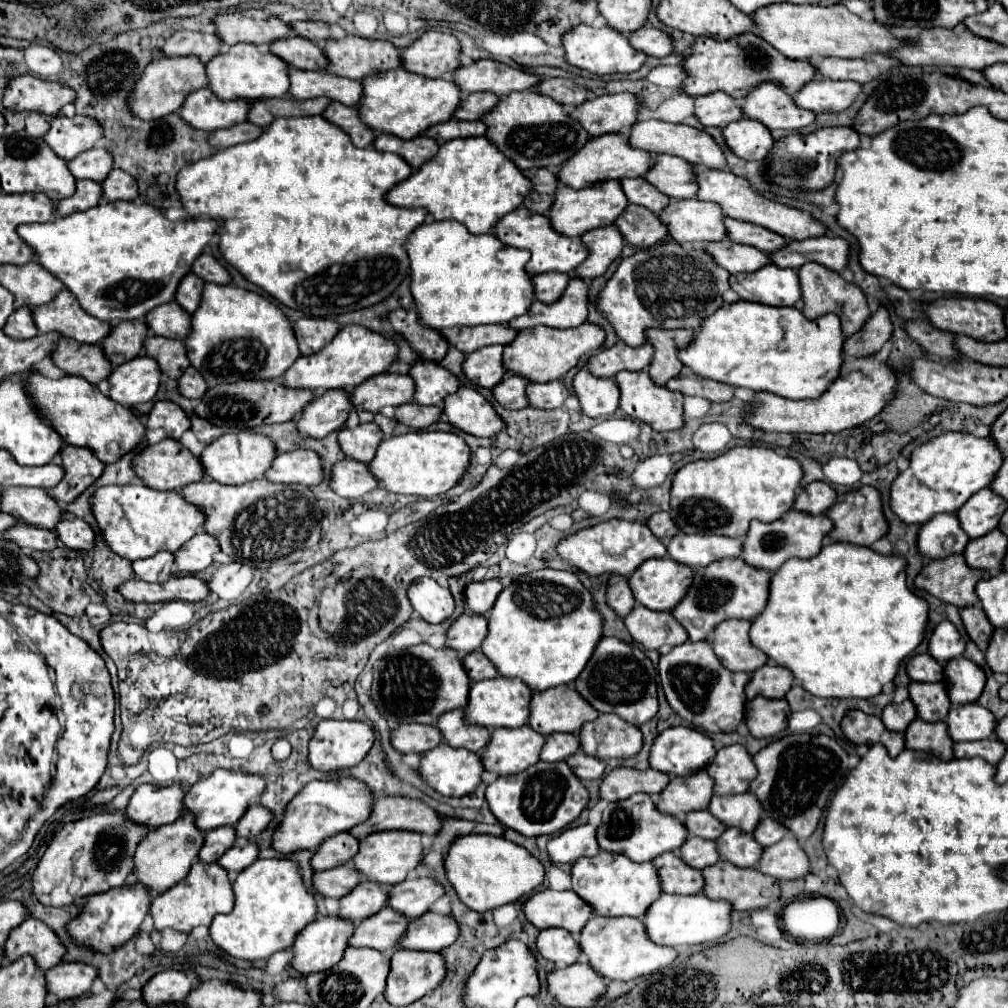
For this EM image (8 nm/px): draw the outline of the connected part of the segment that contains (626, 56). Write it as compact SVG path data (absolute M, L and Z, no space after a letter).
M578 25L572 31L568 31L562 37L562 47L564 47L564 57L566 63L578 69L586 69L590 73L596 75L610 75L610 73L632 73L636 69L640 69L640 65L644 63L646 55L642 55L640 51L636 51L628 39L614 31L612 27L588 27L588 25Z

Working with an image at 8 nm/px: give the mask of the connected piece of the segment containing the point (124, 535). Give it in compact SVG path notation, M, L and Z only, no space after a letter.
M112 485L112 487L98 487L92 495L92 513L98 521L100 533L106 541L106 545L116 553L122 555L128 561L146 559L156 555L158 551L176 551L180 549L198 529L204 525L204 513L198 507L192 507L184 501L184 497L176 491L154 491L146 485Z

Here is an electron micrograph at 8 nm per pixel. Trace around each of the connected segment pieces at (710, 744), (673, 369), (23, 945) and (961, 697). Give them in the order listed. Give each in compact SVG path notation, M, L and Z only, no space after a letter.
M670 727L658 735L650 751L650 767L672 775L690 775L716 755L714 741L698 729Z
M646 329L646 337L654 347L654 359L648 373L656 385L664 385L682 371L682 363L676 353L692 341L692 335L694 333L688 329Z
M28 917L22 925L10 931L4 951L8 961L16 961L18 957L30 953L36 963L46 971L62 961L66 947L62 945L60 937L54 933L52 927L48 927L40 919Z
M958 657L948 661L944 671L952 703L972 703L980 697L986 685L986 675L982 667L978 667L966 657Z

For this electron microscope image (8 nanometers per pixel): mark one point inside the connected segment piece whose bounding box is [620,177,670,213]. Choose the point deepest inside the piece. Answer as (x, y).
(638, 192)

